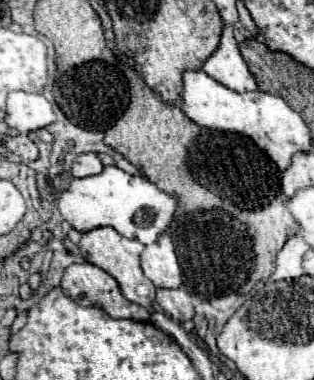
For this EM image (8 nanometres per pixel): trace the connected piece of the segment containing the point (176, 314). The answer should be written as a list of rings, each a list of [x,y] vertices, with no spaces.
[[[184,287],[178,289],[158,289],[156,291],[156,303],[164,309],[168,317],[182,323],[194,317],[194,307],[190,301],[190,295]]]

